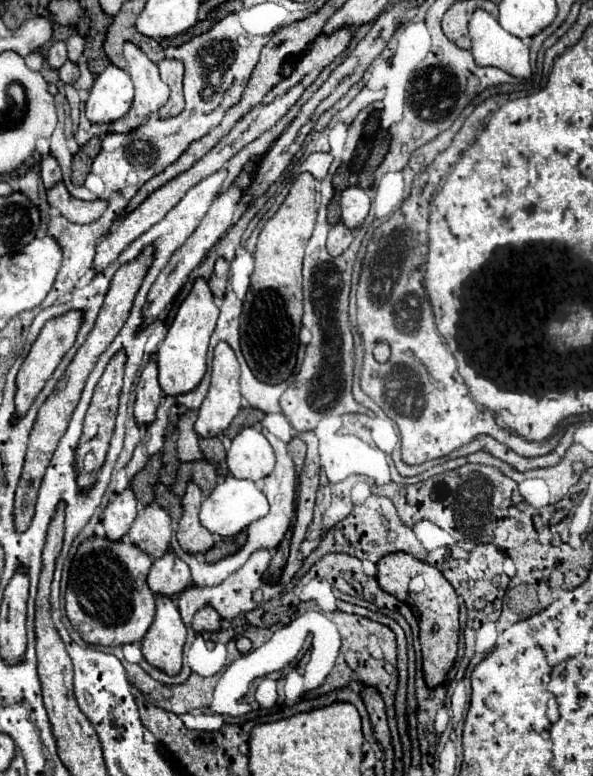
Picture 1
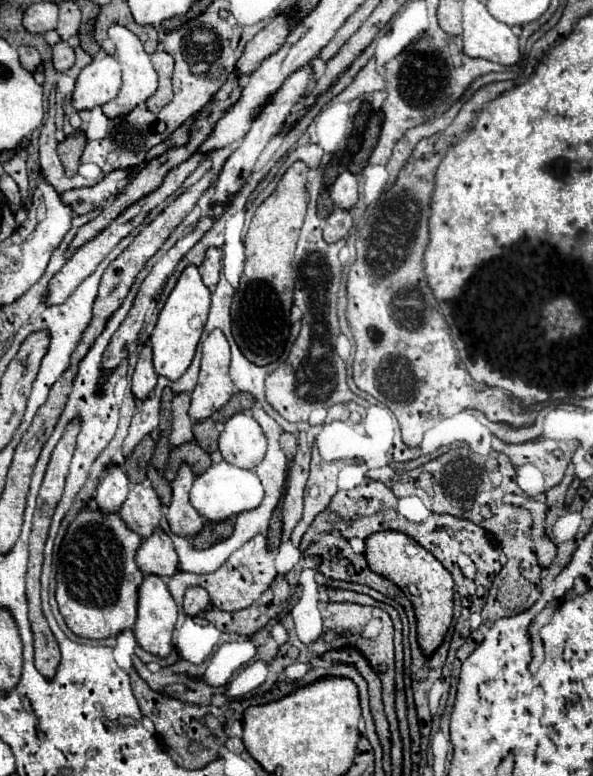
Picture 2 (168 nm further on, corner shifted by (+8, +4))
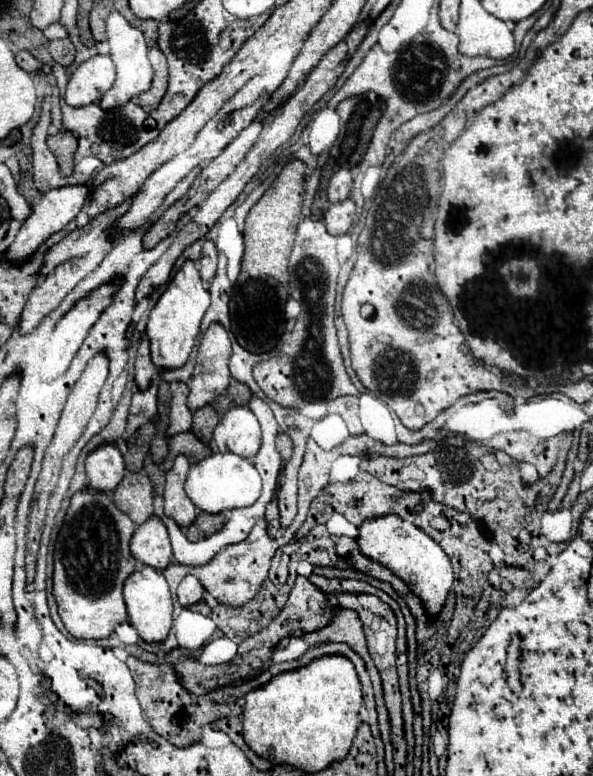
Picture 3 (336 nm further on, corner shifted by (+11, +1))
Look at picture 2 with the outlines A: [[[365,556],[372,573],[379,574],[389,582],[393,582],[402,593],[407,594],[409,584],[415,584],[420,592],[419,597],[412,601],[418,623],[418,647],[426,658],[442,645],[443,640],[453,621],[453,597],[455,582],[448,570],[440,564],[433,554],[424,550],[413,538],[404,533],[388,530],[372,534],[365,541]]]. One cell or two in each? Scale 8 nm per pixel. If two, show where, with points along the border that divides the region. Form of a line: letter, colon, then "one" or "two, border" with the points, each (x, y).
A: one

